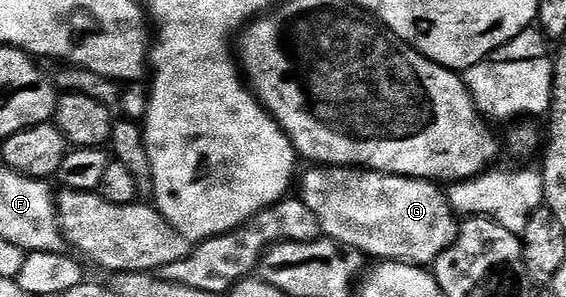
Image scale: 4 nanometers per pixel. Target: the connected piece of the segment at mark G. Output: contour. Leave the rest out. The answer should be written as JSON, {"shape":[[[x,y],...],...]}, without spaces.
{"shape":[[[313,165],[299,179],[299,197],[315,213],[324,238],[334,239],[345,247],[354,247],[366,257],[377,261],[412,263],[414,267],[428,268],[457,239],[458,216],[449,203],[448,194],[440,191],[436,182],[427,179],[409,179],[405,175],[388,175],[382,171],[367,171],[359,167],[330,167]]]}

